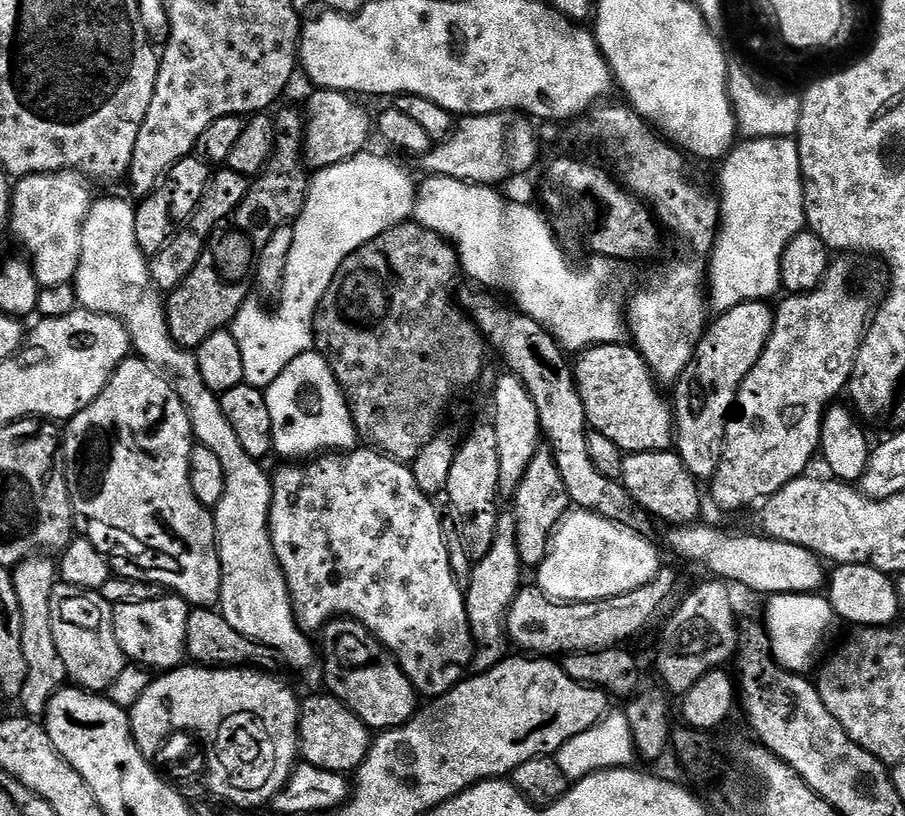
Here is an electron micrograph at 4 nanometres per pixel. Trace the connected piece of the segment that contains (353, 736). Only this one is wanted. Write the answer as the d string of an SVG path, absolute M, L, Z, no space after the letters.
M323 695L312 696L308 701L305 699L300 705L299 755L303 763L313 764L322 770L355 773L364 764L374 739L373 733L337 696Z

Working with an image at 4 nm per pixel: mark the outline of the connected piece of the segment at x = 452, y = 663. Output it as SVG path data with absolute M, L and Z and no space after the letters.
M357 446L351 450L332 450L303 462L288 462L275 473L271 473L272 505L268 515L268 529L272 532L274 554L278 558L281 570L288 583L288 593L292 599L292 609L298 626L309 634L319 633L330 620L347 618L365 624L372 635L384 645L394 657L402 671L408 675L417 693L424 698L444 696L453 686L465 679L466 669L472 662L472 631L468 625L468 615L464 605L464 588L456 580L450 566L450 554L446 539L446 528L440 525L440 516L436 513L433 497L428 496L418 486L411 467L407 463L394 460L384 453L367 446Z

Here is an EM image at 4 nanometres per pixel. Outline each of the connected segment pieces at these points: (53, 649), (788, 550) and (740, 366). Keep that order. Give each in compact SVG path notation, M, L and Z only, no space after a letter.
M44 554L26 558L21 564L11 569L14 582L14 594L18 594L18 606L22 610L22 654L26 658L26 680L20 691L18 703L29 717L43 717L44 711L52 695L65 683L62 658L58 654L58 646L54 646L54 626L50 626L50 594L54 594L54 586L58 583L58 564L55 559Z
M704 523L669 527L669 550L684 560L693 560L694 563L709 568L713 577L733 585L741 584L752 592L764 592L765 597L781 596L784 592L816 594L825 587L825 561L809 548L774 540L763 534L743 536L740 532L723 532L720 528L711 528Z
M763 300L750 301L747 304L734 306L726 313L717 315L709 323L704 337L696 347L696 355L692 357L692 363L686 373L686 378L681 379L675 385L676 397L671 397L672 414L674 417L674 450L682 458L686 470L697 481L711 481L718 470L719 459L722 458L724 431L733 411L736 395L750 370L758 362L762 350L772 333L774 326L774 308L771 303Z

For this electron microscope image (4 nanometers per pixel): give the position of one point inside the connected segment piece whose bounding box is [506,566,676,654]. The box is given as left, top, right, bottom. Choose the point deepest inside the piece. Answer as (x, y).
(540, 625)

